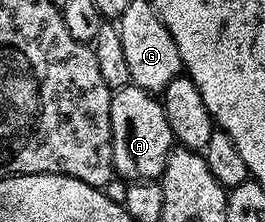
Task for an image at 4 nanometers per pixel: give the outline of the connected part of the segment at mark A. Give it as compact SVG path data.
M129 84L122 88L117 88L111 93L109 117L112 121L113 162L115 171L126 180L159 179L175 143L161 101L153 93L144 91L142 87Z

